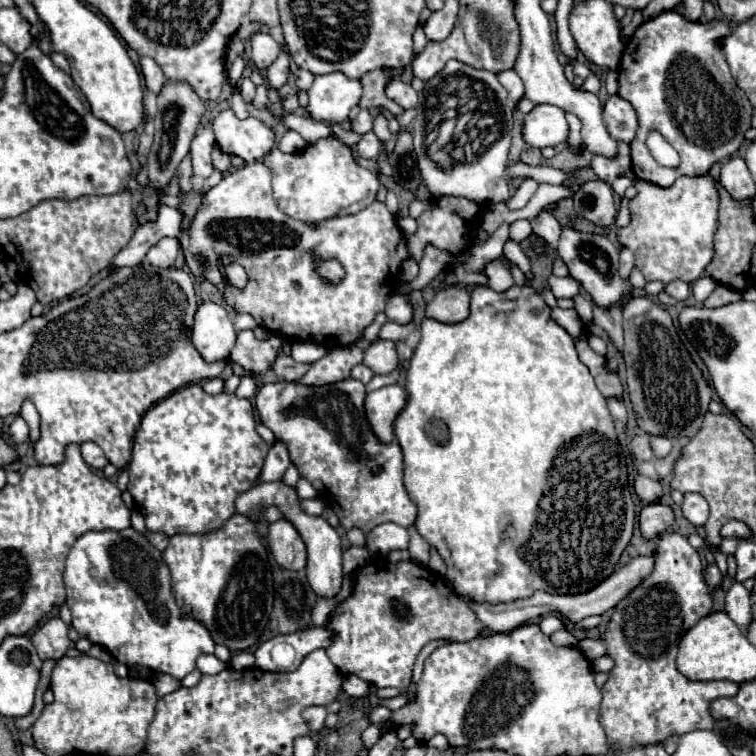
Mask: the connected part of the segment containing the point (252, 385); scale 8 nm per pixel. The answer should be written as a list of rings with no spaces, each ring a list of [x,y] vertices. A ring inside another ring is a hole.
[[[243,376],[241,378],[241,384],[239,384],[239,388],[237,388],[237,396],[241,396],[241,398],[253,398],[255,396],[255,392],[257,392],[257,382],[255,382],[255,376]]]

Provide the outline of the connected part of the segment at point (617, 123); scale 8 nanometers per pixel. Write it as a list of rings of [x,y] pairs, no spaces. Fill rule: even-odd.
[[[609,96],[603,108],[603,120],[613,140],[621,140],[629,144],[635,138],[637,114],[635,108],[621,96]]]

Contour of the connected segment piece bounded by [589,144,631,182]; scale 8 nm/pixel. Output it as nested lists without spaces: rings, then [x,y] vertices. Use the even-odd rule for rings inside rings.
[[[619,144],[617,160],[605,160],[603,156],[595,156],[589,164],[589,168],[597,174],[597,178],[601,178],[605,182],[613,182],[629,166],[631,166],[631,154],[629,154],[627,144]]]

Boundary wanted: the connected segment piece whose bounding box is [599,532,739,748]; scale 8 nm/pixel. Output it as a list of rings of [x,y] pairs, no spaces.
[[[675,532],[663,534],[657,540],[653,558],[655,558],[653,572],[613,608],[611,620],[603,636],[607,656],[615,660],[615,668],[609,672],[609,680],[601,688],[603,700],[599,708],[599,722],[607,734],[609,746],[613,748],[631,748],[635,744],[657,744],[671,734],[685,734],[699,728],[711,730],[715,726],[715,720],[709,714],[709,702],[721,696],[735,696],[739,692],[739,686],[729,680],[693,682],[677,672],[675,666],[677,642],[693,624],[697,624],[703,616],[711,612],[713,600],[703,580],[701,558],[685,536]]]

